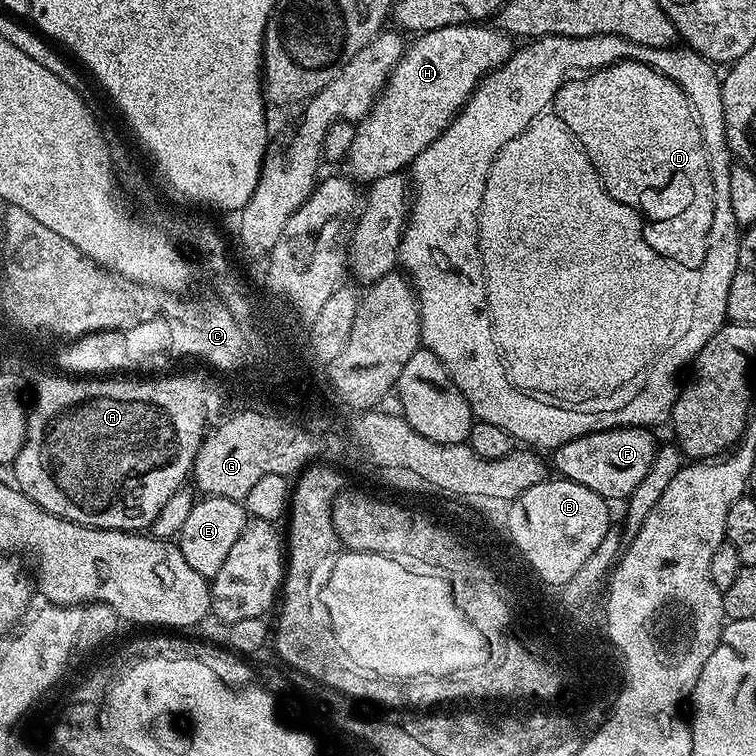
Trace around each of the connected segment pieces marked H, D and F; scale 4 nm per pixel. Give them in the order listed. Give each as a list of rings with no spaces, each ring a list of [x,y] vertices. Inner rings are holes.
[[[479,23],[455,24],[426,32],[415,37],[416,40],[404,49],[404,56],[397,62],[392,77],[384,85],[383,92],[376,99],[376,104],[363,120],[359,121],[356,137],[350,146],[346,159],[347,175],[356,182],[371,182],[386,178],[386,174],[404,172],[426,146],[430,146],[450,126],[450,122],[464,108],[464,103],[472,97],[476,85],[489,72],[499,68],[511,58],[514,51],[513,37],[507,32],[492,26],[481,26]]]
[[[619,60],[617,64],[611,64],[605,68],[599,68],[597,72],[589,72],[579,78],[569,79],[568,83],[560,88],[554,101],[554,111],[562,118],[574,134],[574,138],[586,150],[594,170],[600,175],[604,188],[618,202],[624,203],[628,207],[636,209],[646,221],[644,229],[645,240],[658,252],[665,255],[674,262],[682,262],[685,266],[699,266],[702,258],[706,258],[706,246],[708,245],[708,235],[710,234],[710,222],[714,218],[714,182],[710,174],[708,165],[708,149],[704,146],[704,139],[700,133],[700,125],[696,123],[696,115],[692,113],[692,104],[688,100],[688,95],[675,84],[670,78],[658,74],[658,70],[650,70],[642,62],[633,60]]]
[[[607,428],[601,432],[591,432],[555,448],[550,464],[556,467],[557,477],[586,486],[607,502],[624,502],[634,486],[646,478],[646,470],[650,470],[654,462],[658,440],[652,435],[647,428]]]

